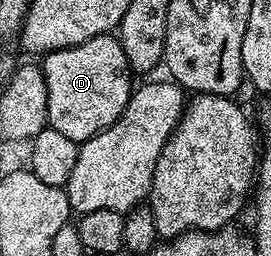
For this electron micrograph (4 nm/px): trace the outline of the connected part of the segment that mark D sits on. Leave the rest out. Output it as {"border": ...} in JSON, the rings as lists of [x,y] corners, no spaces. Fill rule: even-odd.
{"border":[[[116,35],[96,36],[70,48],[57,48],[44,53],[43,60],[40,69],[47,86],[48,127],[72,140],[84,142],[114,124],[135,91],[127,56]]]}

